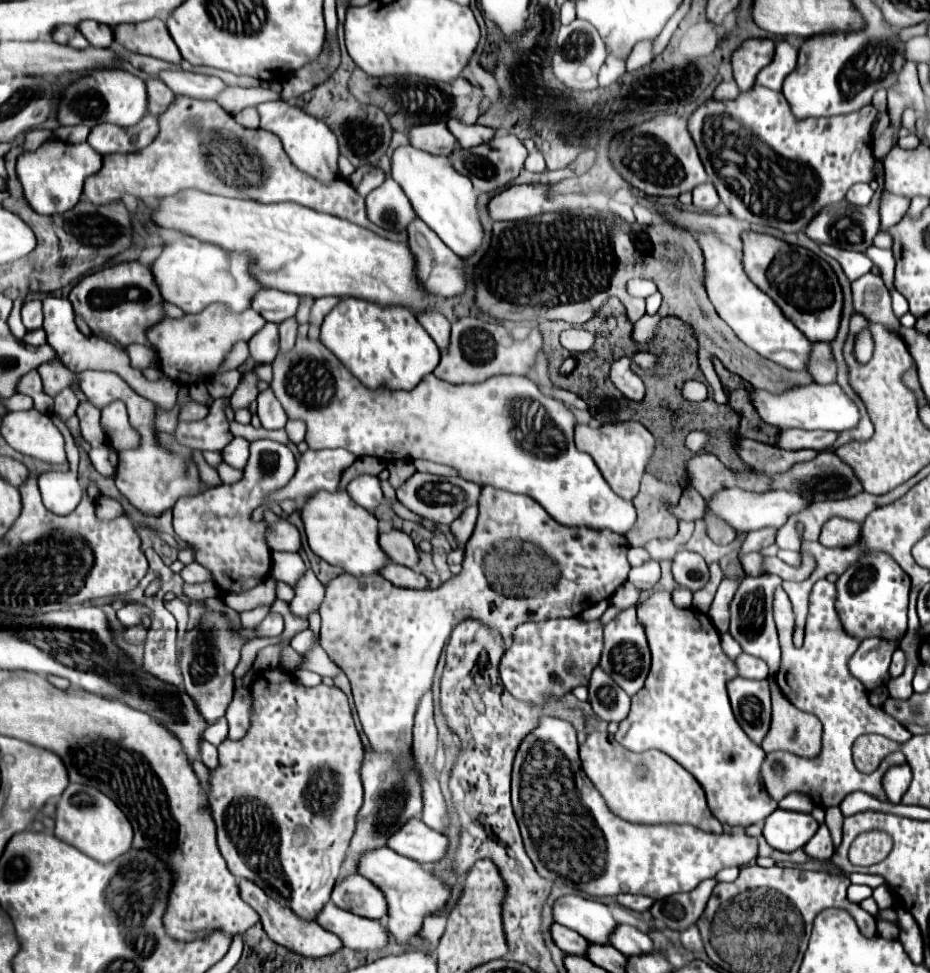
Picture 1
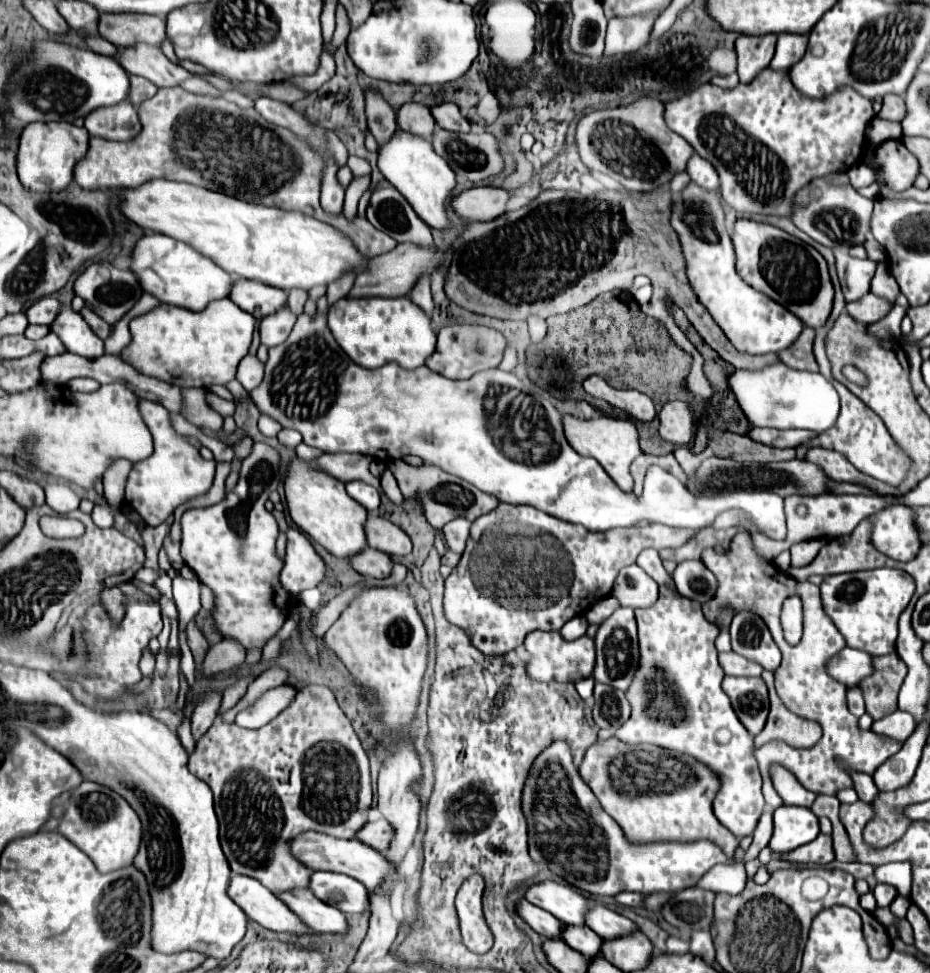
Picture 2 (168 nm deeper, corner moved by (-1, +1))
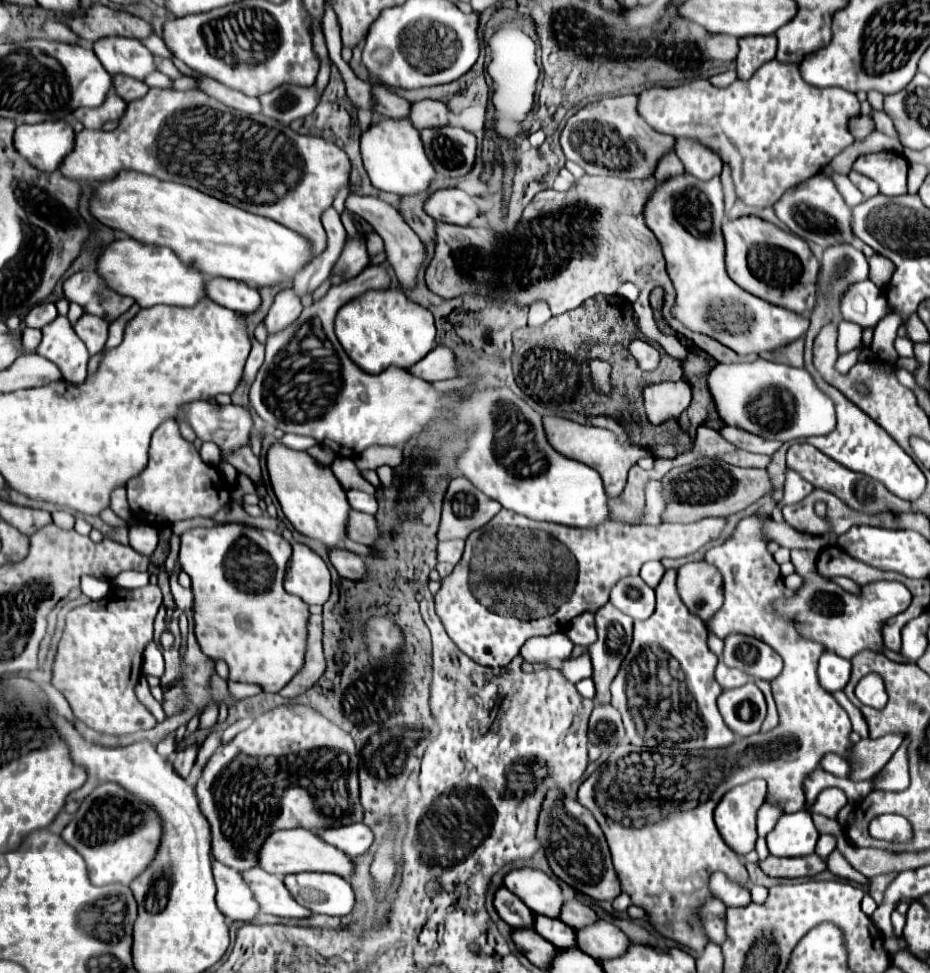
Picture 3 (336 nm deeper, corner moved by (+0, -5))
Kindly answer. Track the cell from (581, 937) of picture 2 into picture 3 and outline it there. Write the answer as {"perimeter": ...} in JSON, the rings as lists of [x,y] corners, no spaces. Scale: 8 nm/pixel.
{"perimeter":[[[536,916],[534,920],[534,930],[546,938],[548,942],[552,942],[558,950],[564,948],[576,948],[576,932],[574,928],[568,928],[562,920],[552,920],[548,916]]]}

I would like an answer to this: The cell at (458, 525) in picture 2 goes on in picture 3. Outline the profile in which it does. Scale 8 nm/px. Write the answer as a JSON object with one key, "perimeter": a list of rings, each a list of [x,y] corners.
{"perimeter":[[[446,540],[438,544],[438,560],[458,564],[464,552],[464,540]]]}

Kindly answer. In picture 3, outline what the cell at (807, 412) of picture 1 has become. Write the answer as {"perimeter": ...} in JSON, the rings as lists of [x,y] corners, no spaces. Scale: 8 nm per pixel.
{"perimeter":[[[762,358],[748,364],[718,364],[708,374],[708,388],[724,424],[764,438],[788,442],[824,436],[836,426],[832,400],[816,386],[814,378],[804,368],[792,368]]]}

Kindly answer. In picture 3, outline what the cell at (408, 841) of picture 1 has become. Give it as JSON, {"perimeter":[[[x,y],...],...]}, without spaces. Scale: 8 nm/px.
{"perimeter":[[[350,824],[342,828],[330,828],[330,830],[316,830],[316,834],[326,840],[328,844],[340,848],[348,856],[362,856],[368,852],[368,848],[374,842],[374,834],[366,824]]]}

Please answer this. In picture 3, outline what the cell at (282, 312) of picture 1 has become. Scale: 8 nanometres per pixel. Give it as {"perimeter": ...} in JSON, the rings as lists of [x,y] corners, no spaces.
{"perimeter":[[[212,278],[206,286],[208,298],[216,304],[230,308],[240,314],[252,314],[260,308],[262,298],[256,288],[250,288],[244,282],[238,280],[226,280],[226,278]]]}

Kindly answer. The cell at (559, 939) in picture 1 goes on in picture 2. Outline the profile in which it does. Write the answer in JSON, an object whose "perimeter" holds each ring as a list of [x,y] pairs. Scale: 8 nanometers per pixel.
{"perimeter":[[[519,900],[515,904],[515,910],[517,914],[535,930],[539,932],[541,936],[545,938],[559,938],[561,934],[561,928],[563,928],[563,922],[559,922],[553,914],[549,914],[547,910],[541,910],[537,906],[533,906],[531,902],[527,900]]]}

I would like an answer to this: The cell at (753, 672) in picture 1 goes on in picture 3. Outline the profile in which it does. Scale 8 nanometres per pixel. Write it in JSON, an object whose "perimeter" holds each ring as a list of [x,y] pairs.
{"perimeter":[[[722,660],[718,662],[716,666],[716,680],[718,684],[728,690],[728,688],[738,688],[738,686],[744,686],[748,680],[752,680],[752,676],[748,676],[746,672],[740,672],[736,668],[728,668]]]}

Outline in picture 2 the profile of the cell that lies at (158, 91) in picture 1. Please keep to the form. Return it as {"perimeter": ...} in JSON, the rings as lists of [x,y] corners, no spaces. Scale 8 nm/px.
{"perimeter":[[[129,76],[129,100],[137,106],[141,104],[145,98],[151,98],[157,92],[157,86],[141,76]]]}

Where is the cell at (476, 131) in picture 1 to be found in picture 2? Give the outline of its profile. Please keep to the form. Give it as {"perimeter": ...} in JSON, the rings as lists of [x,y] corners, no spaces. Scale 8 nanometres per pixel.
{"perimeter":[[[443,102],[437,106],[431,106],[431,114],[439,128],[453,130],[453,132],[469,132],[467,118],[461,116],[457,104],[453,104],[453,102]]]}

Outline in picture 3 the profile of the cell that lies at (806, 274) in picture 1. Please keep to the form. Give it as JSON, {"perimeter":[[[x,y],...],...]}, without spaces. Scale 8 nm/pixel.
{"perimeter":[[[756,216],[728,220],[722,224],[722,232],[726,240],[726,270],[740,288],[796,314],[816,308],[820,262],[802,238]]]}

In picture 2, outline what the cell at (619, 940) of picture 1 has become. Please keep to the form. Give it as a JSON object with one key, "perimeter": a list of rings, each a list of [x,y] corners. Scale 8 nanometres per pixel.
{"perimeter":[[[595,904],[585,912],[585,926],[589,926],[601,938],[617,938],[621,934],[629,934],[629,932],[637,930],[629,918],[625,918],[601,904]]]}

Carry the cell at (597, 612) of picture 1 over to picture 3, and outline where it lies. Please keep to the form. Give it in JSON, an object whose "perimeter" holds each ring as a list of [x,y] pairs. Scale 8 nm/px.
{"perimeter":[[[556,632],[552,636],[540,636],[540,638],[528,640],[522,646],[520,656],[524,658],[524,662],[538,662],[560,669],[562,662],[570,658],[572,648],[574,648],[572,640],[566,634]]]}

